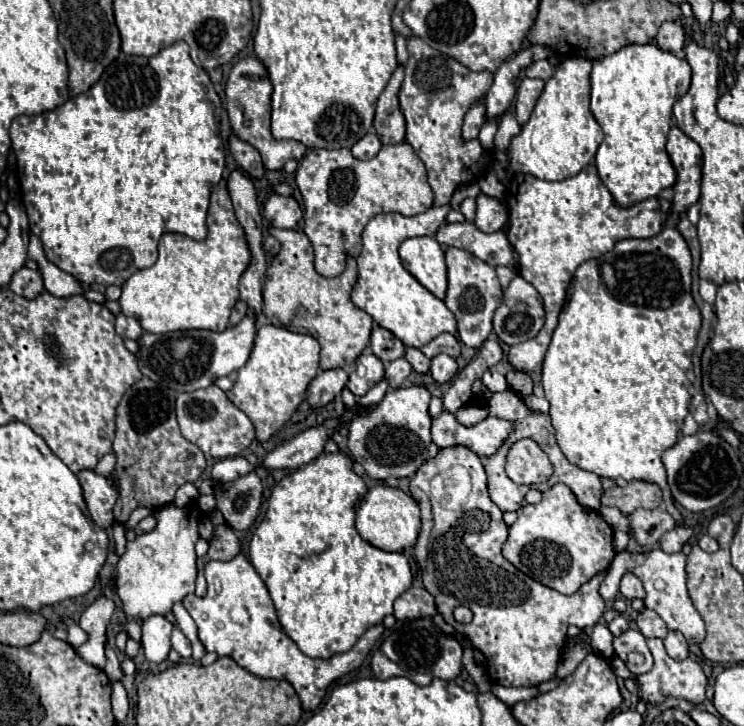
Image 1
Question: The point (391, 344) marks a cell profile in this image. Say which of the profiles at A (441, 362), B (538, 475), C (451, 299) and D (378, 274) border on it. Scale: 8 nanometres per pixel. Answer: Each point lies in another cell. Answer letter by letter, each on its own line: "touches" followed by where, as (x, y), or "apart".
A: apart
B: apart
C: apart
D: touches (391, 332)

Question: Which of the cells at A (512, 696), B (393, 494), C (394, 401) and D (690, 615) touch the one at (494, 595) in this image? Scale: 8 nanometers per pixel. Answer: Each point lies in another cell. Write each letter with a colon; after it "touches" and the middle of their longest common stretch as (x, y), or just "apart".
A: touches (514, 686)
B: touches (420, 517)
C: touches (419, 467)
D: touches (598, 588)

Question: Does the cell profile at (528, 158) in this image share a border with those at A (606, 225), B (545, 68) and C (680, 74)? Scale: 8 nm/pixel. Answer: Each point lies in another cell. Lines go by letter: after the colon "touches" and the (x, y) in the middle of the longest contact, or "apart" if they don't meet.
A: touches (555, 180)
B: touches (551, 75)
C: touches (592, 114)

